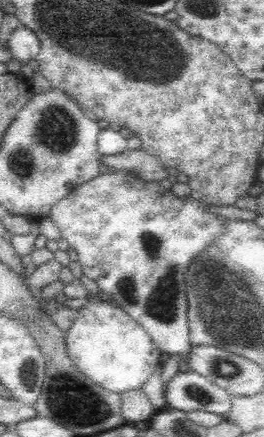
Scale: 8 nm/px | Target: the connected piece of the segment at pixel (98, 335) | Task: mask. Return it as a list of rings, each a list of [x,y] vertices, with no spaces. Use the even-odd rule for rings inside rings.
[[[106,299],[104,302],[89,302],[80,308],[71,326],[64,332],[65,350],[70,361],[78,368],[91,382],[98,384],[109,392],[120,395],[122,392],[129,392],[141,388],[147,379],[151,377],[159,364],[160,348],[153,342],[147,331],[123,309]]]

